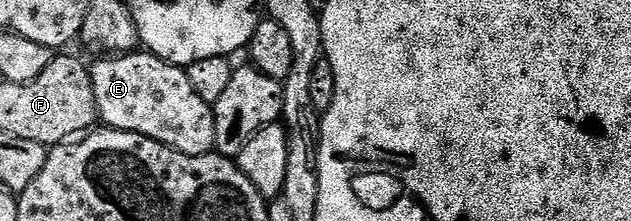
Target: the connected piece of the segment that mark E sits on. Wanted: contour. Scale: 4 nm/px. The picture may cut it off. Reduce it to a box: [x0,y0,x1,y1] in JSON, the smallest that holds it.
[89,51,218,155]

